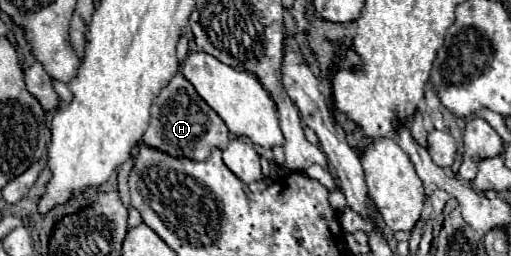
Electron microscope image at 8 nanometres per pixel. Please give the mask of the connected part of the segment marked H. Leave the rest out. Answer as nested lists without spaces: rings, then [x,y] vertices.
[[[177,74],[159,94],[151,108],[151,122],[143,134],[143,142],[149,148],[157,148],[169,156],[189,158],[195,162],[203,162],[211,156],[213,148],[223,150],[229,144],[229,130],[225,122],[213,112],[201,96],[197,96],[193,84],[185,80],[185,76]]]

